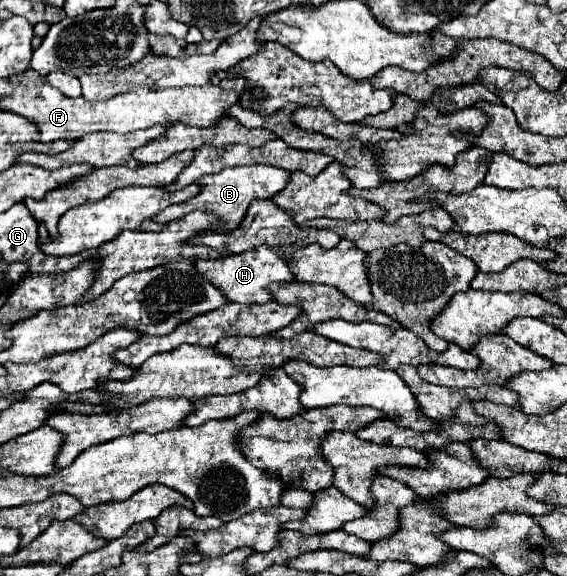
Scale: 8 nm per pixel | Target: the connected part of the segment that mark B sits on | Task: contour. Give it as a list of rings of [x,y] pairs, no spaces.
[[[252,165],[252,167],[234,167],[234,169],[224,169],[222,173],[218,175],[208,175],[208,177],[202,177],[202,181],[196,181],[198,185],[202,185],[202,191],[188,199],[186,203],[180,203],[180,205],[172,205],[170,209],[164,209],[162,213],[158,213],[158,221],[174,221],[174,219],[180,219],[184,217],[186,213],[190,211],[212,211],[212,213],[218,213],[218,217],[222,217],[224,225],[218,229],[218,231],[230,231],[230,229],[236,229],[242,219],[246,217],[246,209],[250,207],[250,203],[254,199],[266,199],[266,197],[274,197],[278,191],[282,191],[288,181],[290,181],[290,171],[286,169],[278,169],[278,167],[266,167],[266,165]]]

